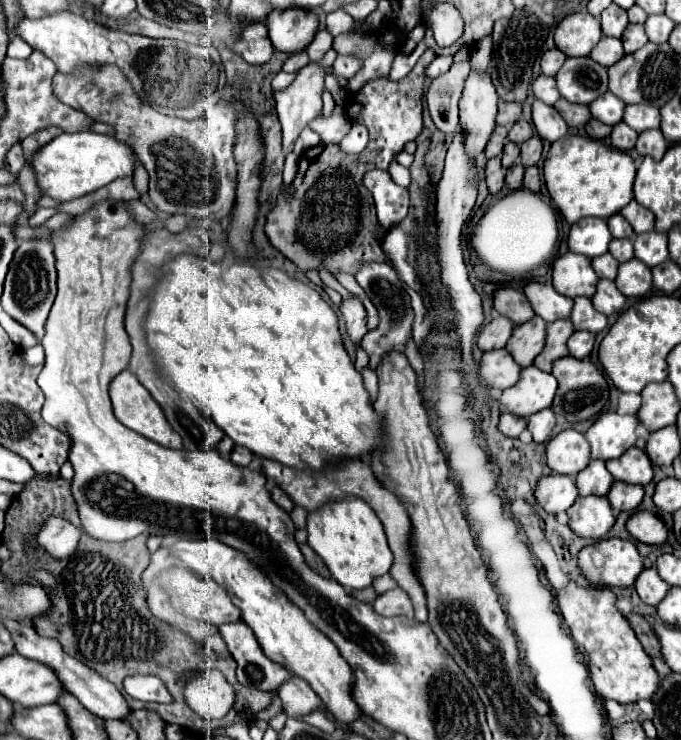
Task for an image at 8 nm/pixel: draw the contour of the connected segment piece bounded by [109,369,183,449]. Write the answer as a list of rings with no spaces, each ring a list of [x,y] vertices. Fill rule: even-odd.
[[[121,371],[109,385],[109,397],[111,397],[111,405],[113,405],[113,413],[115,417],[129,429],[141,433],[143,437],[163,445],[163,447],[173,447],[173,449],[181,449],[183,447],[183,439],[179,433],[173,431],[173,427],[169,425],[169,421],[165,419],[159,403],[151,397],[151,393],[139,383],[139,379],[129,371]]]

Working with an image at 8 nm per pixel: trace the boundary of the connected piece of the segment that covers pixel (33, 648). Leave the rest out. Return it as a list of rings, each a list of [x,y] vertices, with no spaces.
[[[1,621],[1,623],[7,625],[7,629],[11,631],[17,653],[21,653],[23,657],[29,657],[29,659],[35,659],[35,661],[41,661],[41,663],[49,665],[49,667],[59,675],[59,679],[63,681],[65,689],[67,689],[71,695],[79,697],[79,701],[81,701],[91,713],[95,713],[95,715],[101,717],[101,719],[119,719],[119,721],[127,719],[127,717],[131,715],[131,709],[129,709],[125,697],[117,691],[117,687],[115,687],[113,683],[109,683],[107,679],[99,677],[99,675],[97,675],[95,671],[91,671],[87,665],[83,665],[83,663],[79,663],[77,659],[69,657],[69,655],[61,649],[61,645],[59,645],[55,639],[47,639],[47,637],[37,635],[37,631],[35,631],[31,625],[25,625],[25,623],[17,623],[17,621]]]

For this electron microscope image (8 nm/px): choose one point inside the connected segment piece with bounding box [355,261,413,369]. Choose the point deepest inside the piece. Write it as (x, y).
(380, 281)

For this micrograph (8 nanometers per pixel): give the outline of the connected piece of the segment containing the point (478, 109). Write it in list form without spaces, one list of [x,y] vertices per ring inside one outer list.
[[[471,71],[459,101],[459,119],[461,127],[467,131],[467,151],[479,161],[483,159],[483,149],[495,129],[497,103],[499,97],[491,85],[489,73]]]

